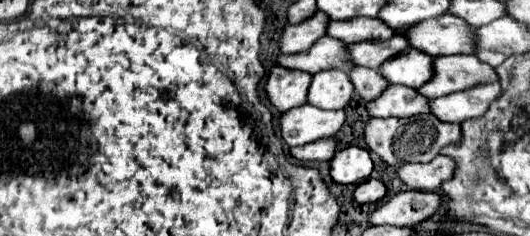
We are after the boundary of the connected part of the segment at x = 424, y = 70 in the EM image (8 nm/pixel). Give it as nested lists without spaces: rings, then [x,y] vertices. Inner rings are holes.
[[[403,49],[397,57],[387,59],[379,73],[389,81],[389,83],[401,83],[407,87],[421,87],[427,79],[433,77],[433,57],[421,55],[421,51],[413,49]]]

